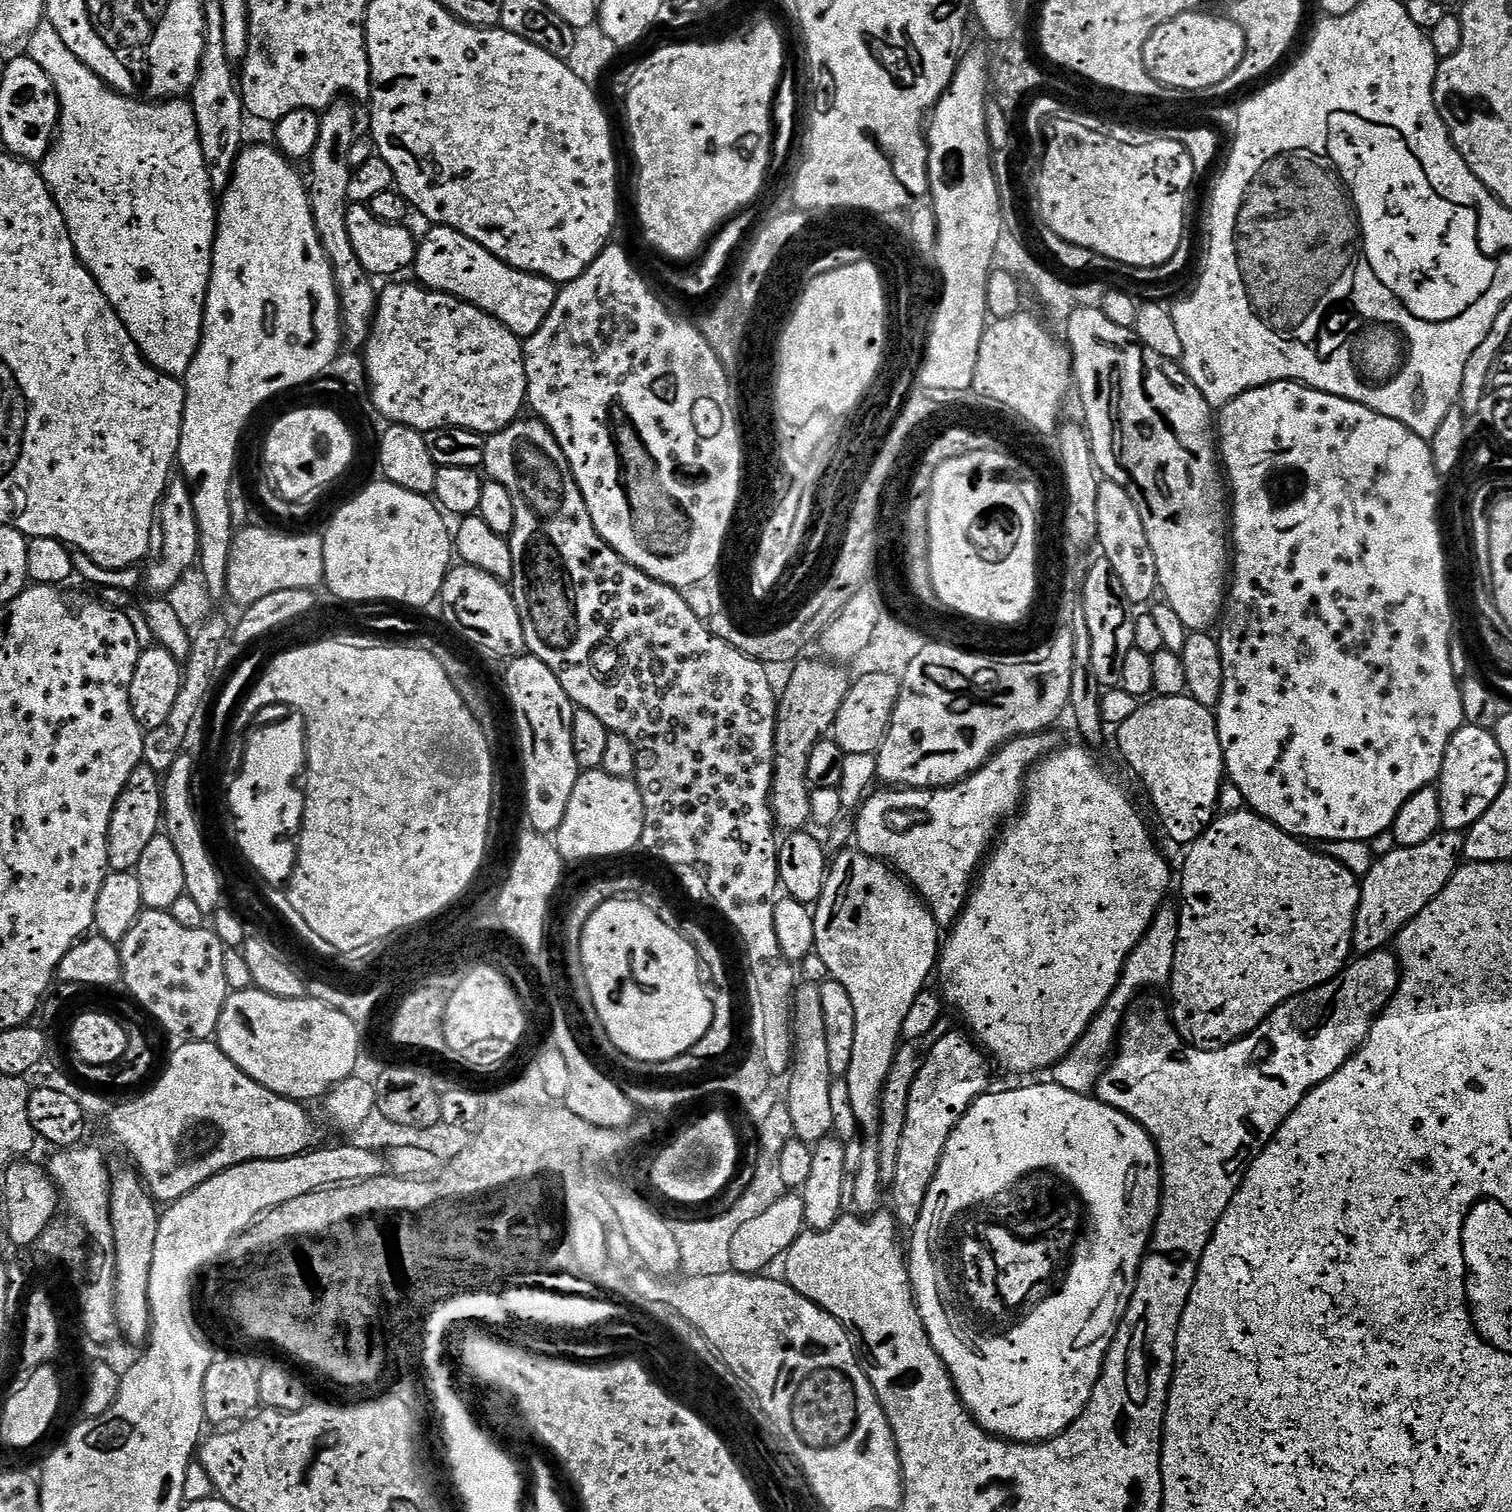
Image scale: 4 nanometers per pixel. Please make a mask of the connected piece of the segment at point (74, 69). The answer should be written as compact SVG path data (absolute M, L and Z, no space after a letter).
M50 23L39 24L28 37L26 47L28 47L26 48L27 55L31 56L34 62L38 62L38 66L42 66L42 70L46 70L46 74L50 74L50 82L54 82L54 90L60 99L61 115L66 116L68 112L72 112L72 120L61 119L58 125L58 135L55 137L48 155L39 165L39 170L46 186L52 192L58 210L62 210L62 218L66 218L66 230L70 230L74 250L86 266L88 273L94 278L94 282L98 282L102 294L106 294L110 306L114 306L122 326L126 326L130 338L134 338L134 342L145 360L153 364L159 372L182 378L190 370L190 362L194 362L194 354L198 354L200 345L200 335L204 325L204 307L212 273L212 255L216 241L218 215L218 200L212 190L210 174L206 174L206 162L202 158L202 146L198 138L198 122L194 118L191 103L184 98L149 102L143 98L124 96L107 86L101 88L102 90L92 90L92 88L101 87L101 80L75 56L70 50L70 46L66 46L66 42L62 42L58 30L54 30L54 26Z

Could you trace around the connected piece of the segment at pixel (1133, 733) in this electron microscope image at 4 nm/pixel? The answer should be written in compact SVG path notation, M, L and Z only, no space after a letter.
M1156 696L1141 703L1140 708L1130 719L1115 729L1116 744L1124 755L1124 760L1136 771L1138 779L1144 783L1152 808L1164 827L1164 832L1176 844L1191 846L1204 833L1218 815L1220 789L1226 783L1226 769L1222 742L1216 729L1216 713L1202 706L1194 697Z

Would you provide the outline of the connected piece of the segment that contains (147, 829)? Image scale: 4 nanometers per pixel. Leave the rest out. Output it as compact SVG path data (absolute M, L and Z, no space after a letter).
M138 767L130 774L130 782L122 790L114 806L108 831L108 867L114 872L131 872L138 866L146 846L161 831L164 819L162 776L152 768Z

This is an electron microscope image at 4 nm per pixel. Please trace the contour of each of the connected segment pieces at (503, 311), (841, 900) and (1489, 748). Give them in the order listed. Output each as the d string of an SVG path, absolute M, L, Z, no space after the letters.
M432 226L419 241L414 265L415 279L433 292L445 292L473 304L478 310L502 322L515 336L532 336L546 322L556 301L558 285L545 276L523 272L502 262L490 250L478 246L466 234L453 228Z
M864 862L868 864L852 864L847 868L844 864L833 863L828 870L828 881L824 887L824 892L819 898L818 903L814 908L814 936L816 944L814 951L826 961L826 970L831 979L842 982L842 986L846 986L846 990L850 993L850 999L854 1002L854 1019L856 1019L857 1027L854 1033L854 1059L850 1062L850 1070L846 1077L850 1090L850 1101L854 1108L854 1117L856 1117L859 1127L862 1129L863 1135L870 1136L860 1148L860 1156L858 1158L858 1170L850 1184L850 1198L854 1200L853 1208L859 1215L867 1218L876 1215L881 1211L883 1187L880 1185L880 1148L877 1136L880 1132L881 1119L881 1093L884 1091L884 1084L887 1082L887 1076L890 1074L892 1063L895 1060L897 1048L902 1043L901 1032L903 1030L903 1022L906 1021L906 1016L910 1013L911 1006L914 1005L914 1000L918 998L921 991L926 988L929 983L928 975L935 973L938 968L938 957L942 947L942 928L936 923L936 919L932 917L932 909L920 899L919 895L914 891L911 884L904 879L903 876L897 874L887 863L884 862Z
M1465 724L1450 738L1450 746L1446 746L1446 758L1442 762L1438 791L1441 804L1441 822L1443 831L1467 833L1468 829L1494 806L1498 794L1502 794L1506 778L1510 774L1510 761L1502 754L1502 746L1498 746L1495 731Z

